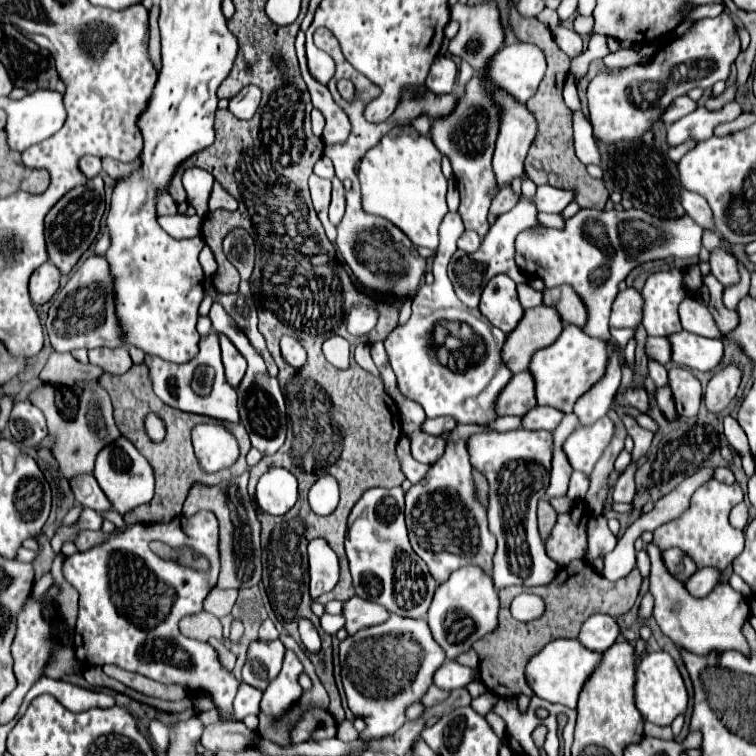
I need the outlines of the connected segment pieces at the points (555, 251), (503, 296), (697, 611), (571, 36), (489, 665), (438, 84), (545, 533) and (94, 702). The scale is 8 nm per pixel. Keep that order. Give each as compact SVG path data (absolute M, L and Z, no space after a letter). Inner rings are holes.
M583 208L567 220L565 230L543 228L535 232L523 232L517 238L517 266L521 272L539 276L547 288L571 284L577 294L587 302L589 320L583 330L595 338L603 338L613 344L609 336L609 312L617 296L617 284L627 274L649 260L657 258L693 258L701 250L703 228L689 216L675 222L659 222L659 218L645 214L643 210L595 210Z
M505 274L491 278L491 282L483 288L479 310L495 328L511 334L523 318L523 306L519 302L515 282Z
M647 544L645 552L651 560L651 586L649 592L655 598L653 616L665 636L683 650L691 650L697 656L709 656L711 652L725 652L733 648L749 648L741 630L751 615L750 604L745 596L735 592L727 582L717 586L717 598L695 598L689 590L667 572L663 554L657 544Z
M557 26L557 28L553 30L553 38L555 38L555 42L565 50L565 54L569 54L571 58L575 58L575 56L581 54L583 42L581 42L581 36L579 36L577 32L567 30L565 26Z
M573 560L571 566L565 566L559 572L559 576L555 576L545 586L537 586L537 588L511 586L511 588L499 590L499 600L501 600L499 630L487 634L487 638L481 638L473 648L479 654L479 668L481 668L483 684L487 680L497 680L499 696L525 694L525 696L533 698L535 694L529 688L527 680L525 680L525 666L527 666L529 658L535 656L541 648L545 648L549 642L553 642L557 638L577 638L583 622L591 614L601 612L601 614L609 614L609 616L617 618L617 616L629 612L633 608L637 596L639 596L641 582L643 582L643 578L641 578L637 568L627 578L617 580L617 582L609 582L605 576L601 576L585 560ZM521 592L533 592L533 594L543 598L545 612L543 612L543 616L539 620L519 622L515 618L511 618L509 604L511 604L513 596L517 596ZM625 606L627 606L627 610L625 610Z
M437 58L435 66L431 66L431 74L427 76L427 88L435 94L451 94L457 78L457 64L451 58Z
M547 498L539 500L539 508L537 508L537 516L539 516L539 534L541 534L541 540L547 542L555 522L557 522L557 512L555 508L549 504Z
M42 676L27 692L23 706L17 714L17 720L25 714L27 704L41 694L55 696L65 708L71 708L71 712L83 712L87 708L111 708L111 706L115 706L115 698L111 694L95 692L95 690L83 690L83 688L73 686L69 682Z

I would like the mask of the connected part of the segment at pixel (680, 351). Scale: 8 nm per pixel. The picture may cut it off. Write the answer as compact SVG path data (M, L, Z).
M679 332L671 334L671 360L679 366L699 370L699 372L711 372L715 370L723 360L723 342L715 338L703 338L691 332Z

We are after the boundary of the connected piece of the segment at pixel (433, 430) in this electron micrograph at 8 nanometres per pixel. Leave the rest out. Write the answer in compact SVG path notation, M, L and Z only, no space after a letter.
M438 417L437 419L428 421L428 418L422 425L422 430L425 433L439 436L439 434L443 434L443 432L449 432L449 430L453 430L455 428L455 422L451 422L451 417Z

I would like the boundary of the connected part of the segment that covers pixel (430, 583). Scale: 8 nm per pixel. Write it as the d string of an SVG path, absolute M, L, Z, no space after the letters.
M371 488L371 490L367 490L363 494L363 498L355 504L355 508L349 516L351 522L349 522L349 530L347 530L347 538L345 538L345 550L347 550L347 558L351 560L351 574L353 574L353 582L355 582L355 590L357 590L359 598L377 602L397 616L425 618L427 610L431 606L437 582L431 578L425 562L413 552L413 548L409 544L405 518L403 518L403 510L405 510L403 496L405 496L403 488L391 488L391 490Z

